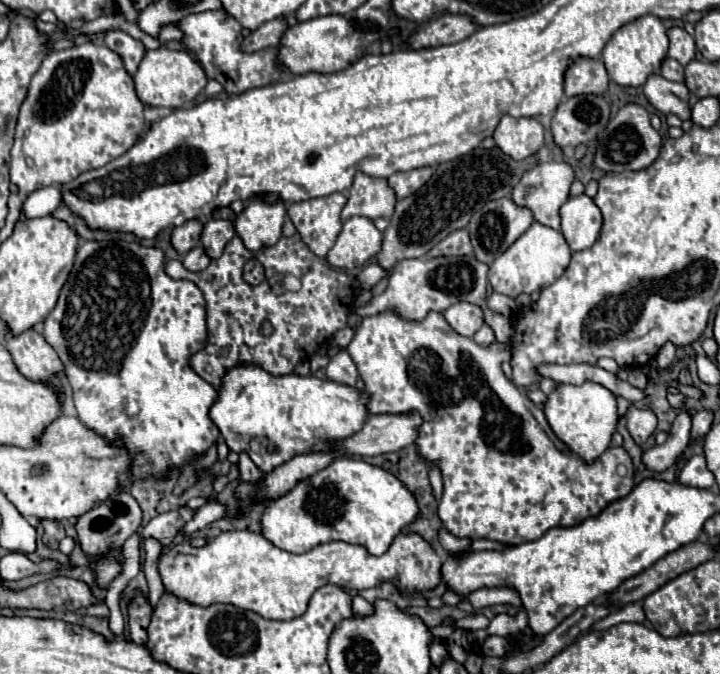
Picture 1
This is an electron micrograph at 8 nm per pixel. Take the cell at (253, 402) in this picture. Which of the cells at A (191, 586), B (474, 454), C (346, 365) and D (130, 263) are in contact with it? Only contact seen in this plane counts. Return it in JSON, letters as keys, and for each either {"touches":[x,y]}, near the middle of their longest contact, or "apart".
{"A":"apart","B":{"touches":[366,401]},"C":{"touches":[340,382]},"D":{"touches":[211,418]}}

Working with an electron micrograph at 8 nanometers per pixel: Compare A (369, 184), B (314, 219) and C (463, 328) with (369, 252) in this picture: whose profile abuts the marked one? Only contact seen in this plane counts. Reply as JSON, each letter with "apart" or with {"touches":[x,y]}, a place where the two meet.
{"A":{"touches":[360,216]},"B":{"touches":[335,239]},"C":"apart"}

